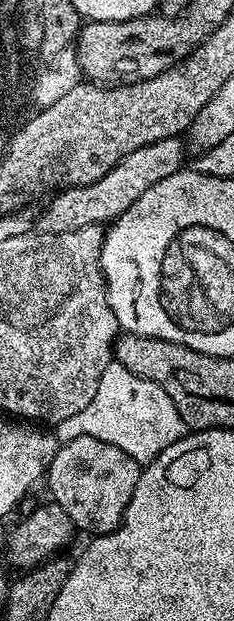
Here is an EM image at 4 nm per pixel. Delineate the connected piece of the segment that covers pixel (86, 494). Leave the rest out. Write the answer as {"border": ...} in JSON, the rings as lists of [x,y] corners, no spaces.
{"border":[[[81,435],[62,443],[49,463],[47,484],[52,501],[71,518],[74,527],[90,535],[105,535],[120,527],[134,496],[142,465],[111,443]]]}

